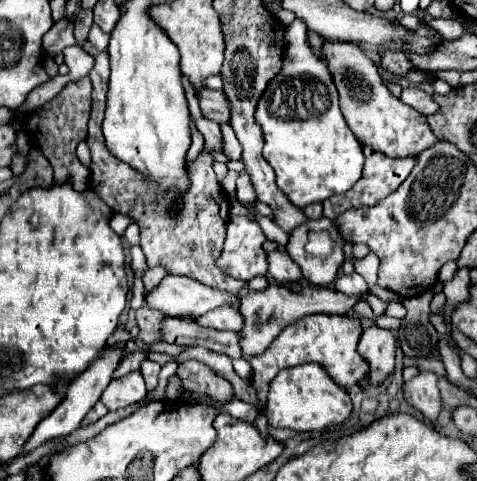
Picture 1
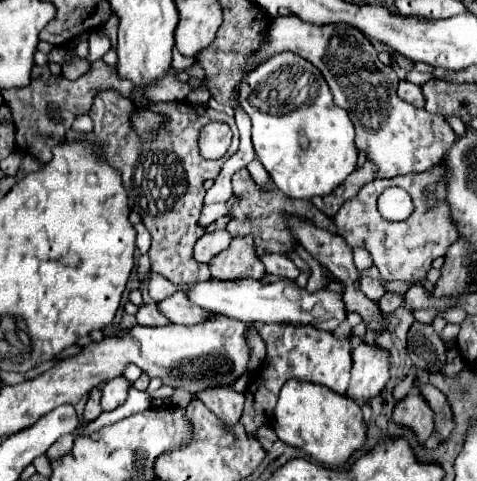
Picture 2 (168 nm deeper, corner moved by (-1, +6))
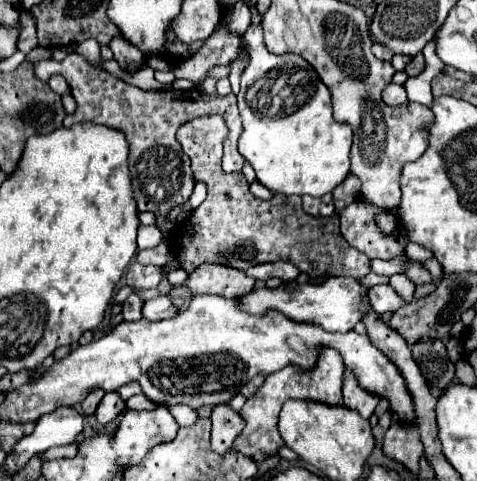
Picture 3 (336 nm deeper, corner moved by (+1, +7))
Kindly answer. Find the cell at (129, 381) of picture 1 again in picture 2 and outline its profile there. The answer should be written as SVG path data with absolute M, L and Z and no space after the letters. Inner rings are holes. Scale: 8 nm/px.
M121 376L121 378L113 378L103 386L103 398L101 398L101 408L105 412L115 410L117 406L121 406L127 400L127 390L129 390L129 382Z

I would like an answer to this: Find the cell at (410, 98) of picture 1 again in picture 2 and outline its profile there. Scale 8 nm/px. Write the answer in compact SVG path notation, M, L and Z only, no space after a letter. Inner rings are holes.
M405 80L399 82L399 88L397 88L397 96L409 104L413 104L415 108L423 108L425 106L425 98L423 98L423 92L419 86L415 84L409 84Z

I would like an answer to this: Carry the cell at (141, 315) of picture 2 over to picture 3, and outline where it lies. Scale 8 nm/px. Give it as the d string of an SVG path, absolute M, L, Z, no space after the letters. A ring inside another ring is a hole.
M131 295L123 303L123 319L125 321L139 321L139 319L143 319L141 307L143 307L143 299L139 295Z

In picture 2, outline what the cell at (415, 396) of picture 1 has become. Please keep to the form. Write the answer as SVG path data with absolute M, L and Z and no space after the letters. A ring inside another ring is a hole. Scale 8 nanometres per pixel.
M411 392L397 402L393 410L393 422L413 430L421 444L425 444L433 432L433 412L419 392Z

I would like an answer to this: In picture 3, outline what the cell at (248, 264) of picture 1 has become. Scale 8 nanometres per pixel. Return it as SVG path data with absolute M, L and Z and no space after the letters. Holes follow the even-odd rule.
M203 263L189 275L185 285L191 289L191 295L209 293L221 297L239 297L255 287L255 279L229 265Z

